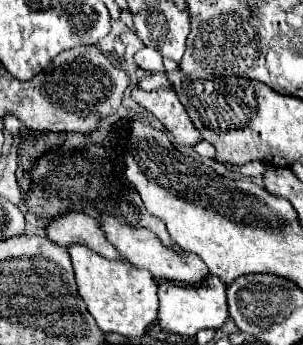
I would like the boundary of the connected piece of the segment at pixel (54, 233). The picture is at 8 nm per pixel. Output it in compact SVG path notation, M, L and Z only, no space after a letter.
M70 212L58 220L54 220L48 226L48 238L58 244L58 246L68 246L68 244L86 244L92 248L96 254L110 258L110 260L122 260L118 256L118 250L106 240L106 234L102 232L102 226L98 224L98 218Z

